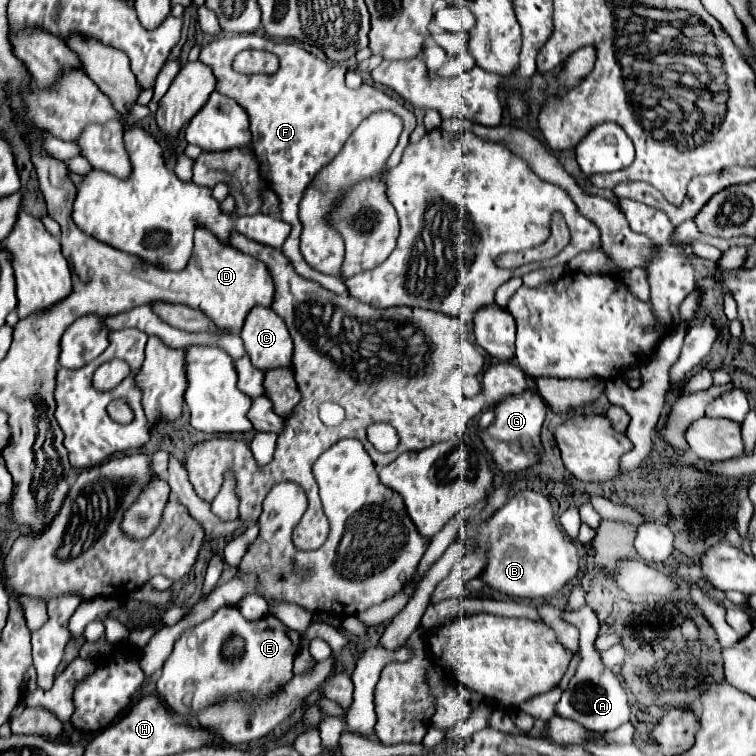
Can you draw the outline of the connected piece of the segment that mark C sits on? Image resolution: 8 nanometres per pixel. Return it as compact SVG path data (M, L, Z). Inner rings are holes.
M252 308L240 336L256 368L270 370L292 364L292 338L284 320L272 308Z

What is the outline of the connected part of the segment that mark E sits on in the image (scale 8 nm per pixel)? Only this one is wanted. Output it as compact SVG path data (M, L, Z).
M236 606L218 608L208 620L202 624L188 628L176 642L174 650L168 656L162 674L156 682L158 696L166 700L166 704L180 714L196 714L200 708L208 706L220 694L230 692L252 692L254 696L268 696L276 692L282 684L292 678L292 662L296 656L296 644L288 636L288 628L272 614L260 620L244 620Z

